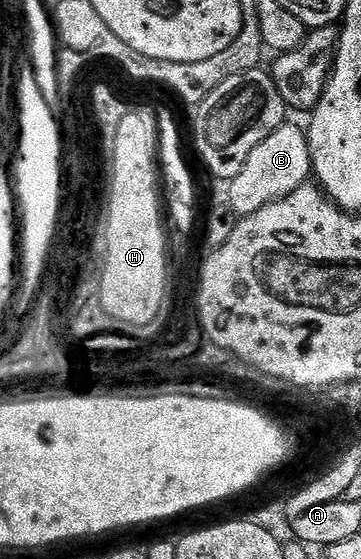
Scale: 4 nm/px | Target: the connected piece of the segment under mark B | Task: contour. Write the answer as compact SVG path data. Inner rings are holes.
M285 123L274 131L274 135L266 135L254 151L250 151L250 159L246 159L246 167L238 171L233 181L227 182L228 196L226 202L232 212L240 217L248 217L254 211L262 211L270 203L298 191L298 187L309 184L312 177L312 160L308 146L308 134L291 123Z

